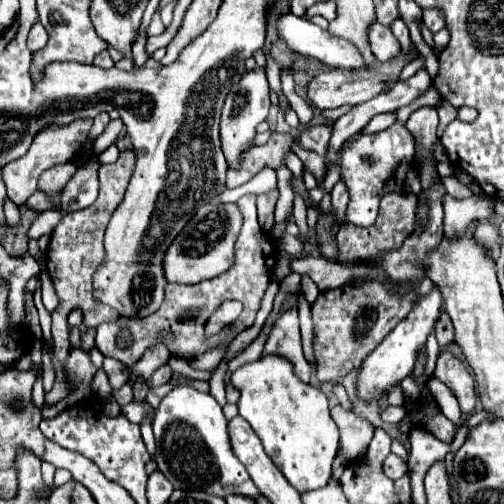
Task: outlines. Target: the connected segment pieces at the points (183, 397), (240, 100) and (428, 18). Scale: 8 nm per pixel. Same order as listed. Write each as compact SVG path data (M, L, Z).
M179 384L161 400L153 418L153 432L157 442L155 462L177 490L201 490L221 498L229 494L247 496L251 500L259 498L257 486L233 454L227 420L211 394L197 392L189 384Z
M263 68L245 72L239 80L239 94L227 94L221 110L221 144L231 168L239 166L239 154L249 148L249 142L255 136L255 126L267 118L269 106L269 86Z
M425 8L423 10L423 22L435 34L439 28L445 26L445 14L439 8Z

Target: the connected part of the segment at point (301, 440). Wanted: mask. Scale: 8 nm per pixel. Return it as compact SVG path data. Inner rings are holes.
M263 356L251 364L241 366L239 370L233 372L231 382L241 392L239 416L251 424L251 428L259 436L267 456L283 472L287 482L301 494L323 488L331 478L331 464L333 464L337 444L339 444L339 430L335 428L335 422L329 416L327 396L319 388L303 384L299 378L295 378L291 362L287 362L285 358L279 358L279 356Z

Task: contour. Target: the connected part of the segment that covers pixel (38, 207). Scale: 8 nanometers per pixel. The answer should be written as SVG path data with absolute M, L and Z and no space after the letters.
M35 192L29 200L27 200L27 206L35 212L43 212L43 210L51 210L51 200L43 194L43 192Z

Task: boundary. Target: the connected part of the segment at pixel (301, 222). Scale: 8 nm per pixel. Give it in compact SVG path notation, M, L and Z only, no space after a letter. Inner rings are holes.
M299 194L295 195L294 198L294 207L292 218L295 218L296 223L298 224L300 235L305 237L310 232L309 227L306 222L306 214L307 214L307 207L305 206L305 202Z

